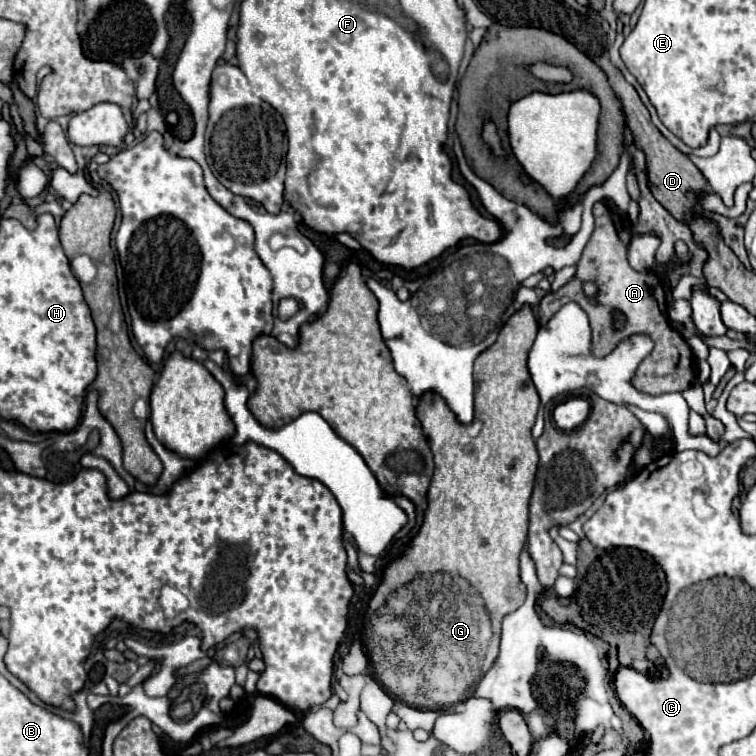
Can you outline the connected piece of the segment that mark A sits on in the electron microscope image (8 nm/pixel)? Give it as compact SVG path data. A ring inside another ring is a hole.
M597 202L593 206L593 216L595 216L595 230L591 240L587 242L581 260L577 262L577 272L575 276L561 286L557 292L545 294L543 300L539 302L539 320L541 324L547 324L553 314L567 302L577 302L589 316L591 324L591 354L593 356L605 356L609 354L619 340L625 336L643 332L649 334L655 342L655 350L647 354L633 378L633 384L641 388L643 392L657 394L657 392L681 392L685 390L691 380L695 378L693 370L693 354L683 336L669 326L667 322L667 300L665 292L661 290L659 278L653 272L635 272L629 262L627 262L627 246L629 246L629 232L623 228L619 218L613 218L611 210L603 204ZM585 282L595 282L597 286L597 296L591 300L583 292ZM613 310L621 312L625 322L623 328L613 328Z

